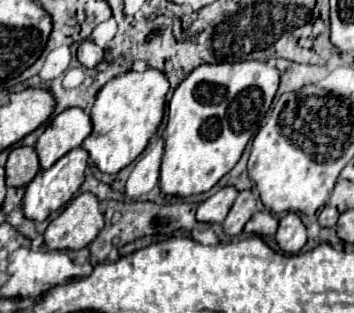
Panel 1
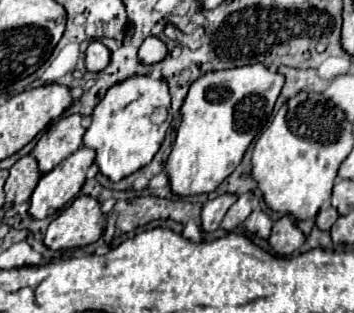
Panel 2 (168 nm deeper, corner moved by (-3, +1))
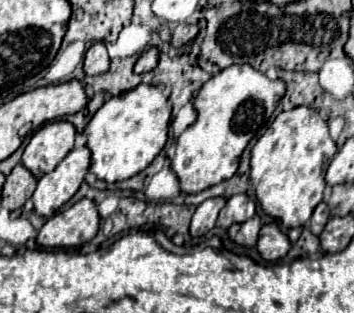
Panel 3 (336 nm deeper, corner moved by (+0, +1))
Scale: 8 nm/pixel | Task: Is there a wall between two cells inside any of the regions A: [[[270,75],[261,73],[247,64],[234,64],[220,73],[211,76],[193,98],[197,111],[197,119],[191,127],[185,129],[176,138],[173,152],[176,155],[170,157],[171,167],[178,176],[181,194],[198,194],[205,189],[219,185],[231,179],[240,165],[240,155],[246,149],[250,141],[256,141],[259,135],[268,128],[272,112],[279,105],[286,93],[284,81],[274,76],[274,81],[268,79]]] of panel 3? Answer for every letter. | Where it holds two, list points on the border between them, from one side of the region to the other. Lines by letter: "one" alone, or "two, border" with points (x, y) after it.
A: one

